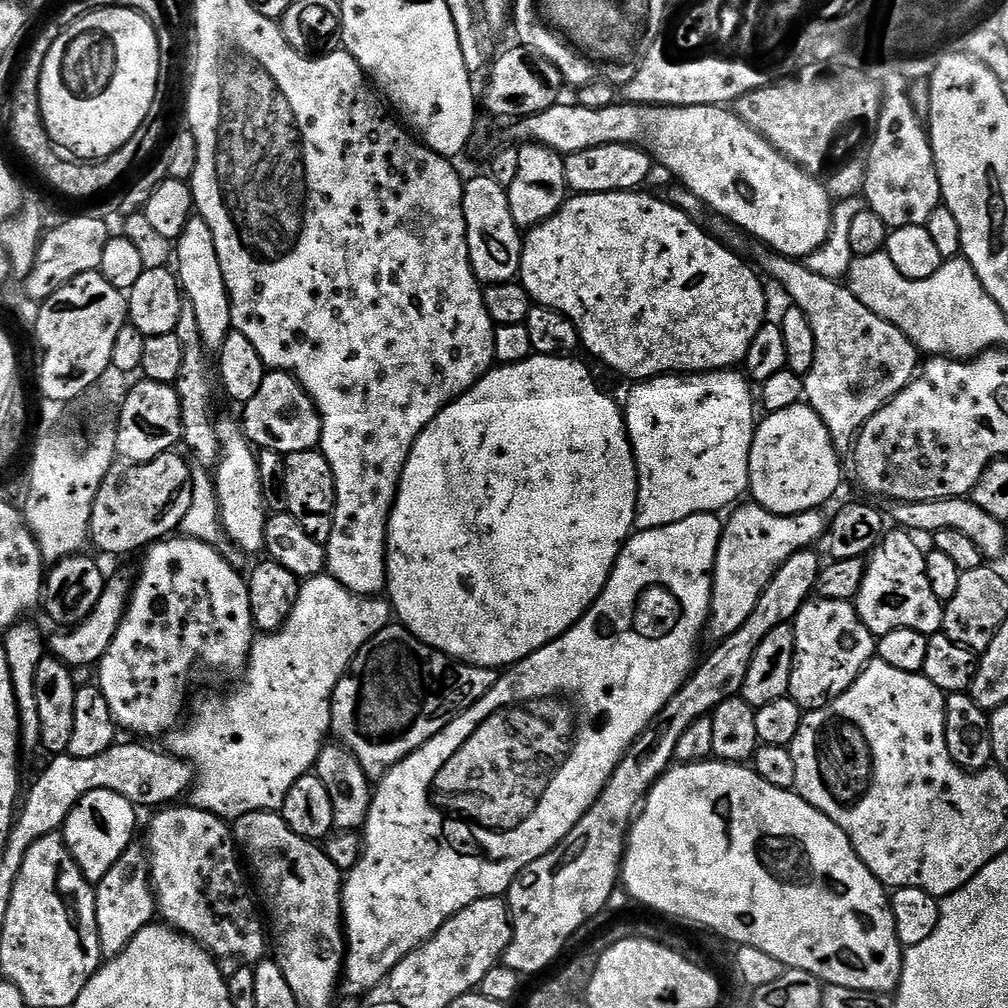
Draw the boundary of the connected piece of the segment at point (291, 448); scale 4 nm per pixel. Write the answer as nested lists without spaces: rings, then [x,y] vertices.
[[[269,371],[258,394],[243,405],[242,427],[248,443],[257,449],[274,450],[286,457],[295,452],[311,452],[320,442],[320,415],[314,402],[288,372]]]

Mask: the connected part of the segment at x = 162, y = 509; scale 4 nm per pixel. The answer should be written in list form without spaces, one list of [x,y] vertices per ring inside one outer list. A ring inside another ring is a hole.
[[[176,450],[163,452],[145,464],[120,466],[106,474],[94,498],[89,522],[92,544],[96,543],[112,556],[124,556],[127,552],[139,553],[156,541],[171,537],[179,529],[182,518],[190,510],[194,485],[193,465],[178,453]]]

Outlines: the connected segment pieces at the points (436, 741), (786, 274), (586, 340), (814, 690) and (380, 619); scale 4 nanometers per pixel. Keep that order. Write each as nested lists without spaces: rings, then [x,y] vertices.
[[[707,512],[682,518],[670,526],[662,526],[645,532],[636,530],[621,548],[616,565],[602,594],[588,607],[588,612],[566,634],[554,642],[542,646],[525,660],[513,664],[497,679],[496,685],[474,706],[455,716],[434,738],[430,738],[418,750],[414,750],[402,762],[398,762],[385,776],[379,777],[372,794],[370,814],[362,829],[362,851],[358,862],[342,880],[342,915],[346,933],[346,955],[344,957],[343,983],[348,984],[349,993],[368,992],[387,981],[388,976],[415,948],[421,946],[443,926],[458,910],[466,910],[470,902],[485,900],[491,896],[503,897],[508,887],[516,880],[523,868],[554,850],[570,834],[580,819],[598,802],[606,782],[614,774],[618,762],[628,753],[628,747],[656,720],[656,716],[678,694],[678,690],[692,675],[698,664],[696,647],[700,644],[708,622],[708,611],[712,601],[712,572],[716,569],[716,555],[724,524],[719,515]]]
[[[765,251],[764,268],[784,287],[784,292],[789,296],[791,303],[806,314],[810,322],[810,330],[814,330],[814,366],[802,377],[804,381],[803,399],[816,411],[818,418],[826,426],[832,439],[832,445],[841,454],[851,453],[856,435],[860,427],[870,417],[882,410],[886,402],[894,397],[916,379],[918,369],[922,364],[922,356],[918,349],[902,334],[898,326],[886,322],[874,310],[870,310],[859,300],[851,288],[843,283],[822,278],[822,274],[814,274],[807,263],[791,256],[781,256],[778,252]]]
[[[633,190],[631,192],[585,192],[583,194],[572,194],[565,199],[563,206],[557,210],[550,218],[546,218],[546,222],[542,222],[538,226],[527,229],[526,235],[522,240],[522,247],[520,250],[520,275],[518,282],[528,292],[528,297],[532,299],[541,308],[553,308],[556,312],[561,312],[567,320],[574,322],[574,326],[580,335],[580,342],[583,351],[588,351],[590,355],[596,360],[601,360],[608,368],[613,368],[616,372],[621,372],[624,376],[629,376],[629,381],[639,382],[641,380],[651,380],[654,376],[663,376],[665,374],[699,374],[701,372],[719,372],[721,370],[732,370],[737,366],[743,365],[746,354],[750,350],[750,342],[754,342],[754,334],[758,334],[758,330],[766,322],[764,316],[768,312],[768,296],[764,293],[764,284],[756,277],[756,272],[748,264],[743,264],[730,249],[727,243],[721,242],[719,239],[713,238],[699,223],[696,223],[688,217],[688,214],[680,209],[675,209],[673,205],[667,203],[664,198],[659,195],[647,196],[644,190]]]
[[[809,599],[798,610],[791,626],[796,653],[788,696],[802,710],[820,708],[841,696],[876,656],[877,637],[861,622],[855,603],[847,600]]]
[[[327,574],[303,581],[290,618],[286,618],[278,631],[253,639],[241,688],[229,696],[206,697],[193,710],[192,717],[190,712],[188,725],[186,720],[183,726],[167,733],[167,751],[178,760],[189,761],[198,773],[190,789],[191,807],[201,808],[229,822],[251,812],[280,812],[290,786],[315,769],[320,749],[329,739],[332,695],[338,682],[348,673],[348,667],[362,646],[389,627],[393,620],[394,613],[387,599],[355,596]]]

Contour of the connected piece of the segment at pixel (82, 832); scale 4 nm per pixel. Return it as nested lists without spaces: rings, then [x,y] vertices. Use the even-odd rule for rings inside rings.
[[[109,788],[90,790],[90,794],[83,796],[74,805],[72,813],[64,824],[62,835],[64,845],[70,850],[74,862],[80,867],[87,880],[98,882],[102,878],[106,878],[106,870],[110,870],[110,866],[114,866],[114,862],[118,862],[118,858],[122,858],[125,850],[133,847],[132,835],[136,832],[136,812],[138,812],[137,805],[131,804],[122,794]]]

